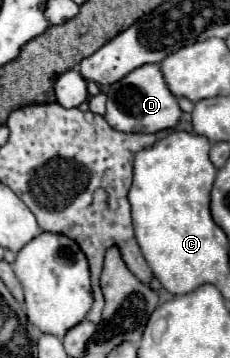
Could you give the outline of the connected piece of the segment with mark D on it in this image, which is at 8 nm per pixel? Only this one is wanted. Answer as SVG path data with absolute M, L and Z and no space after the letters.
M149 63L133 69L129 75L125 75L121 81L113 83L107 91L107 113L105 121L115 131L125 133L157 133L163 129L173 129L181 117L181 109L177 103L177 97L169 91L161 65Z

